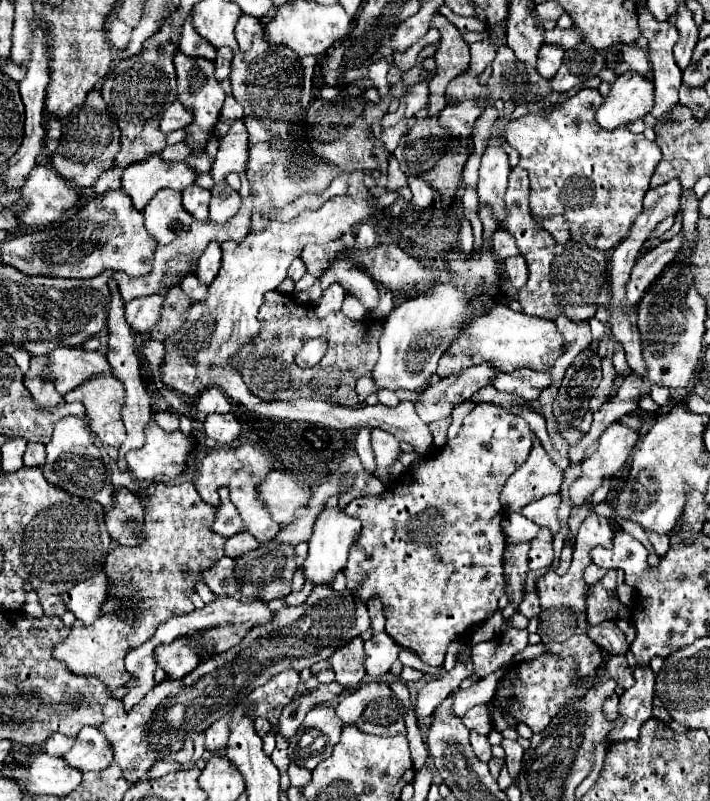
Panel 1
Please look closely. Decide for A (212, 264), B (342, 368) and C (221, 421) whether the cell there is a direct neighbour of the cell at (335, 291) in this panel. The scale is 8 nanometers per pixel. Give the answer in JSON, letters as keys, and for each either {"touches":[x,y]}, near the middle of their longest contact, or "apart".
{"A":"apart","B":{"touches":[316,315]},"C":"apart"}

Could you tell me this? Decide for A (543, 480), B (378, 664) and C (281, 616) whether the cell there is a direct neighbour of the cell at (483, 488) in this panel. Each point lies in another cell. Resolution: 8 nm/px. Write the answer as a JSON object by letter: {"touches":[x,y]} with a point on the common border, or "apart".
{"A":{"touches":[511,474]},"B":{"touches":[392,638]},"C":{"touches":[356,595]}}

